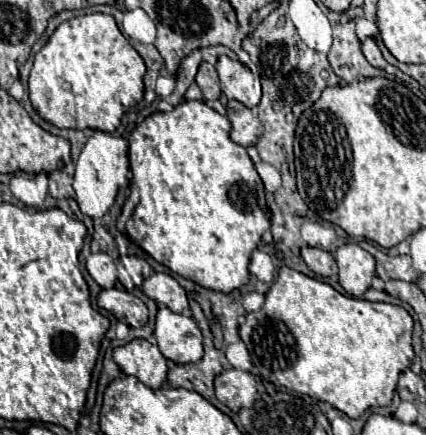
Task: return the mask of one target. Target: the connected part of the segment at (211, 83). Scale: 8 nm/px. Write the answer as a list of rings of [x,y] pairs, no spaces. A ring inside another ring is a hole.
[[[201,63],[199,65],[199,71],[197,71],[197,77],[195,77],[199,89],[203,91],[203,97],[205,101],[215,101],[219,99],[221,95],[221,89],[219,89],[219,77],[217,77],[217,71],[211,63]]]

